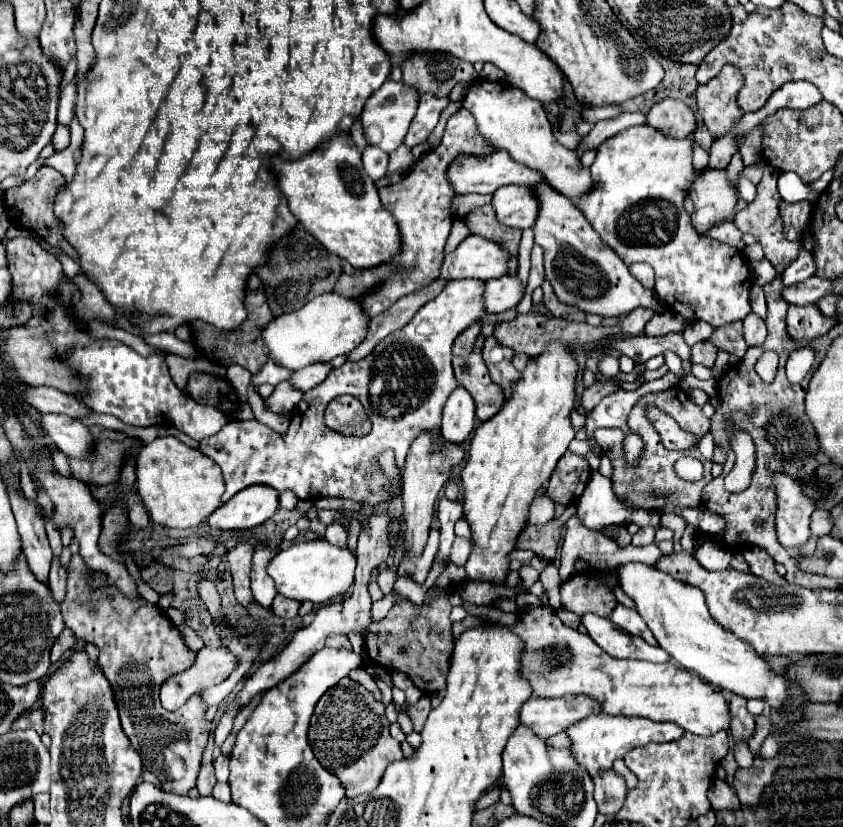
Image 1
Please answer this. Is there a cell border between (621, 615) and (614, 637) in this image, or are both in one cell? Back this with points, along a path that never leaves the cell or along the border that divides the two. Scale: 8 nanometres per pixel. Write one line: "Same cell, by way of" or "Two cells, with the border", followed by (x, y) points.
Two cells, with the border (609, 618), (615, 625), (621, 627), (623, 631), (641, 637), (649, 645), (658, 646)

